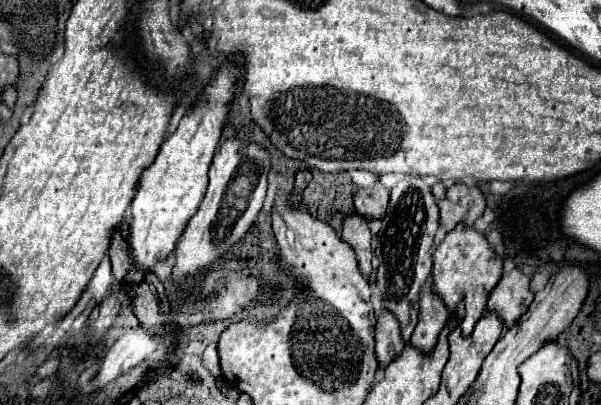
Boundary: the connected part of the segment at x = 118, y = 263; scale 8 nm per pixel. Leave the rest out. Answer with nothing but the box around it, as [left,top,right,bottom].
[108,221,130,279]

